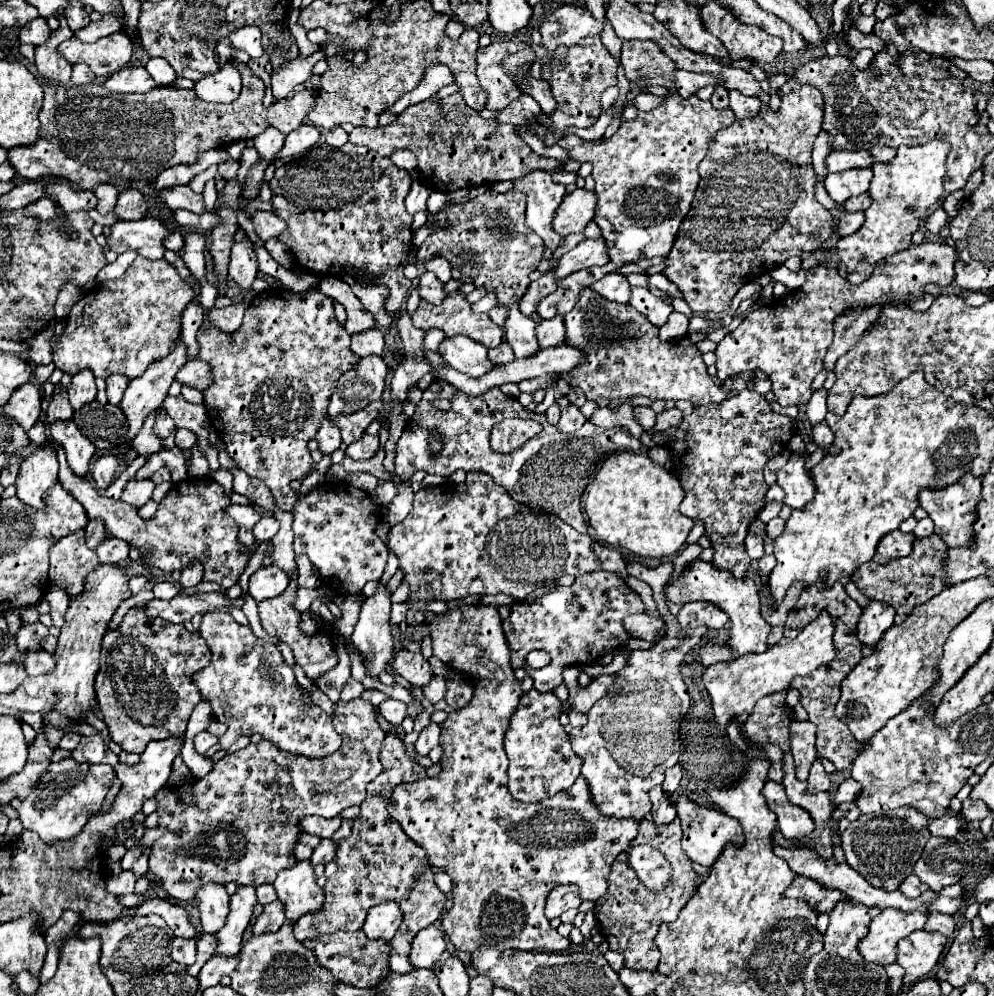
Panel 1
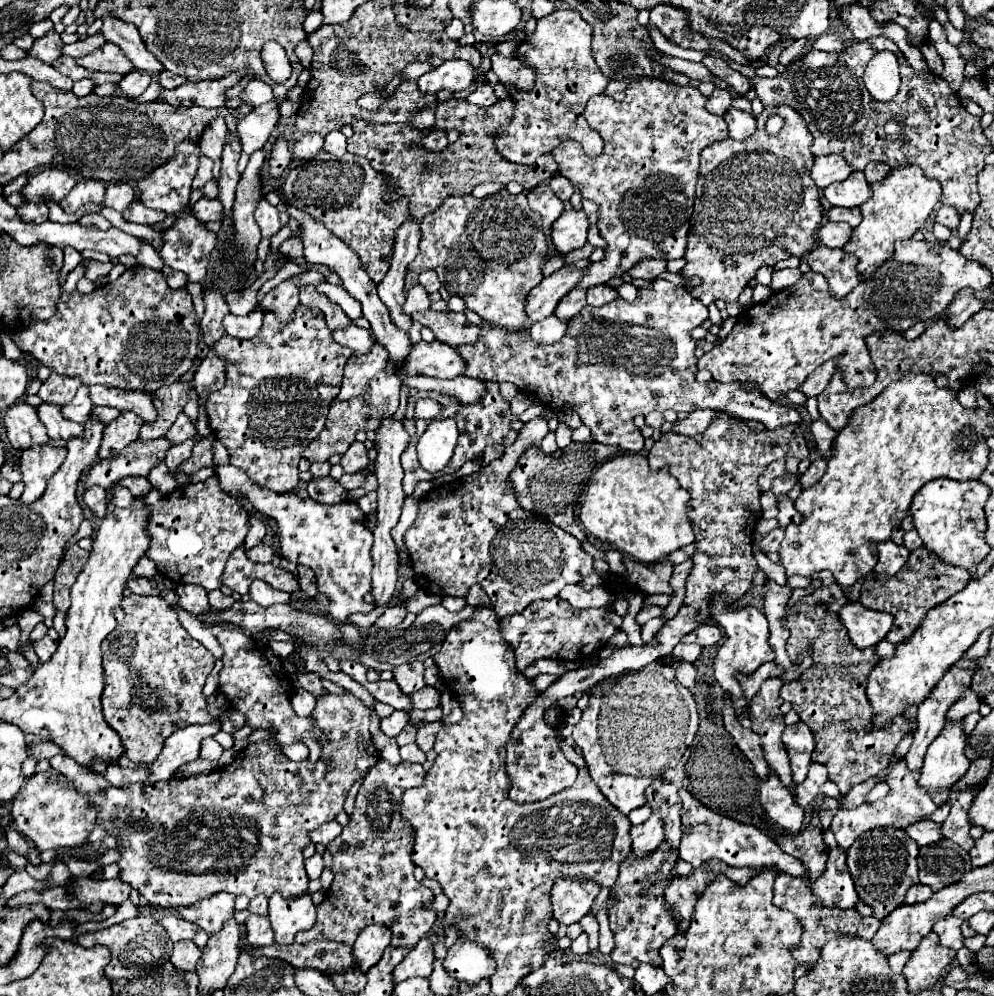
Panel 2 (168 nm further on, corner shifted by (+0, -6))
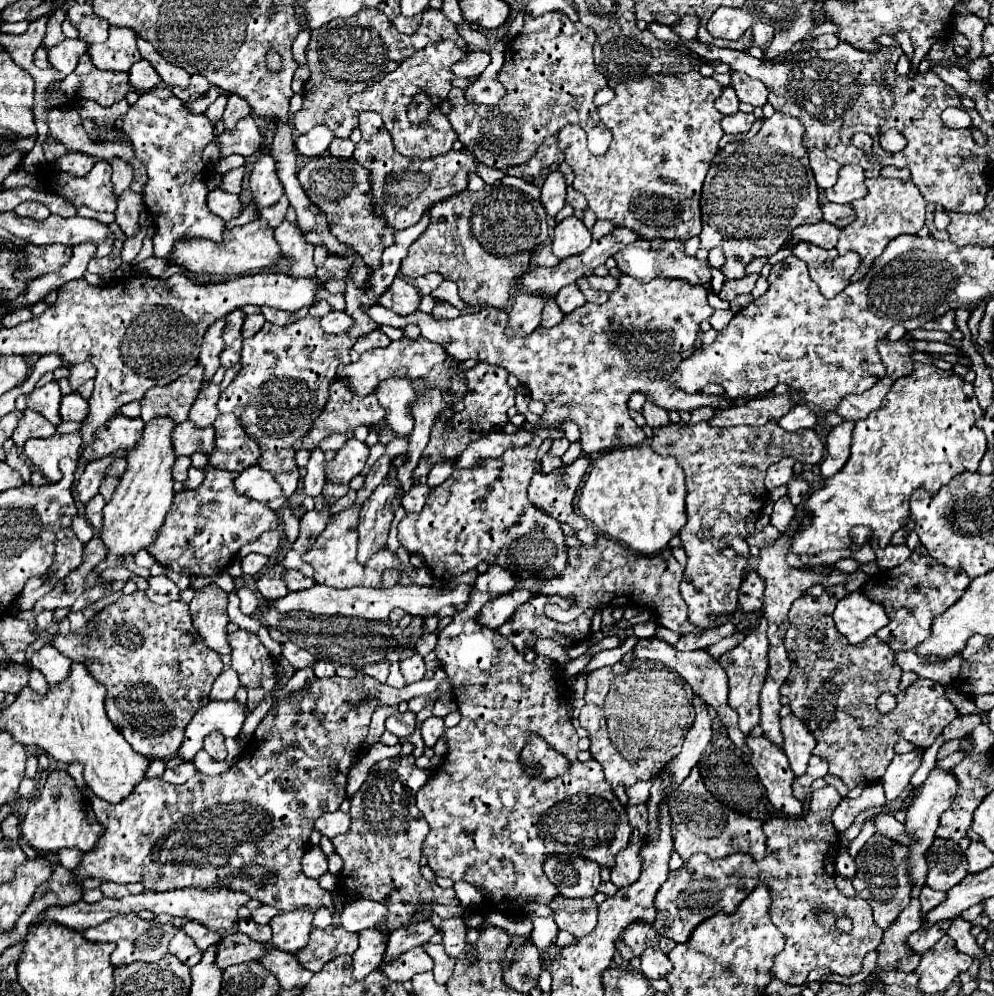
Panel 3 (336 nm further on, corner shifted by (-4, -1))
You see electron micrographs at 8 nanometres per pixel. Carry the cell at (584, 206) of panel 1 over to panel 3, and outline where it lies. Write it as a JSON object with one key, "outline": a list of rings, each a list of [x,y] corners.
{"outline":[[[566,217],[554,227],[552,251],[558,259],[566,259],[570,255],[578,255],[592,243],[590,231],[586,225],[576,217]]]}

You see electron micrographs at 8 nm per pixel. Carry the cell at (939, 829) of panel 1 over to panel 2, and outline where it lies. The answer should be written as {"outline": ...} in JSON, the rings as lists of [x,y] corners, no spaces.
{"outline":[[[922,820],[922,822],[914,822],[910,828],[906,828],[906,834],[910,838],[914,838],[914,842],[918,842],[918,846],[928,846],[936,840],[942,838],[940,834],[940,824],[930,822],[930,820]]]}

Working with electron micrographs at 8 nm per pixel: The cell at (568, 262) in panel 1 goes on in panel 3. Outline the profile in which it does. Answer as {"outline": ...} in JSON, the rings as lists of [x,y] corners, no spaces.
{"outline":[[[520,291],[514,297],[512,307],[508,311],[508,315],[510,315],[508,335],[528,335],[528,333],[532,333],[540,325],[542,309],[544,309],[548,299],[554,299],[554,297],[544,297],[540,293]]]}

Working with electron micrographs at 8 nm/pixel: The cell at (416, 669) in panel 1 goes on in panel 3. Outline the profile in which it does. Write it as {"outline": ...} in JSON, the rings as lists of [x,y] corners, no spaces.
{"outline":[[[412,653],[412,655],[408,655],[406,659],[400,661],[400,671],[402,671],[406,683],[420,681],[420,679],[424,679],[424,673],[426,673],[424,659],[418,653]]]}

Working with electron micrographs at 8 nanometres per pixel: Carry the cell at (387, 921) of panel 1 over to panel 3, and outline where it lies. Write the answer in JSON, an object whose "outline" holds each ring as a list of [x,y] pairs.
{"outline":[[[364,929],[360,931],[360,945],[352,953],[354,959],[354,979],[364,979],[368,973],[378,969],[382,957],[386,953],[386,933],[378,929]]]}

